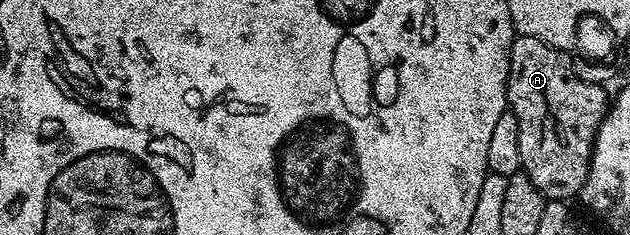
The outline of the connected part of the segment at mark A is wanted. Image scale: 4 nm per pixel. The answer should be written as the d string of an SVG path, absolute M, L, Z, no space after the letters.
M518 35L511 43L511 71L507 73L507 105L517 116L521 132L521 170L548 200L571 200L585 184L591 149L609 105L609 94L603 86L581 80L575 71L572 55L555 50L533 36Z

